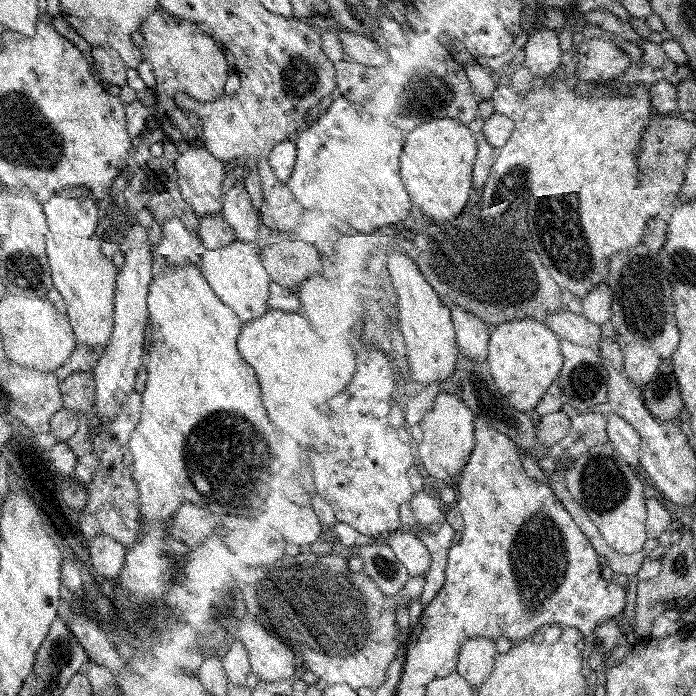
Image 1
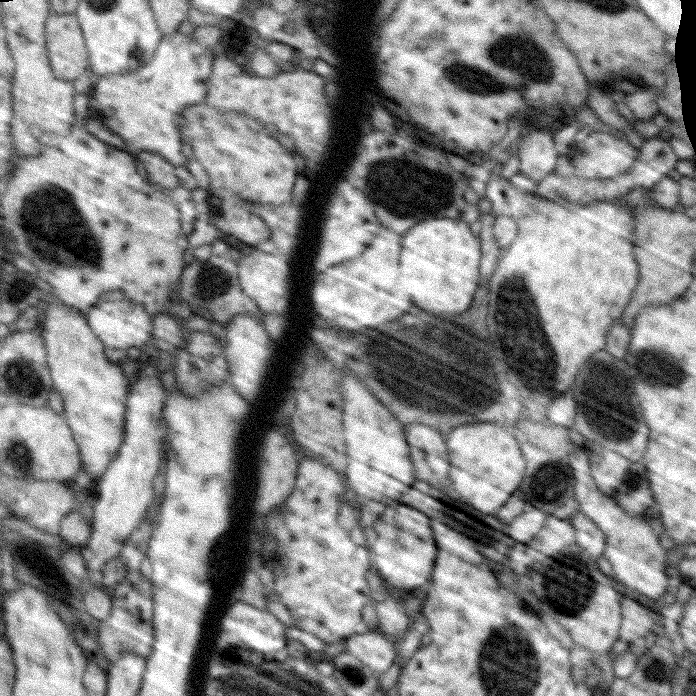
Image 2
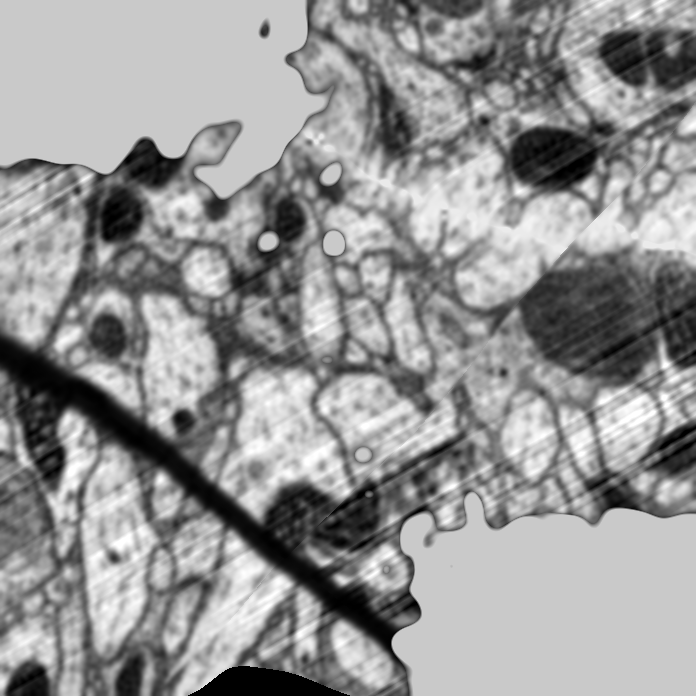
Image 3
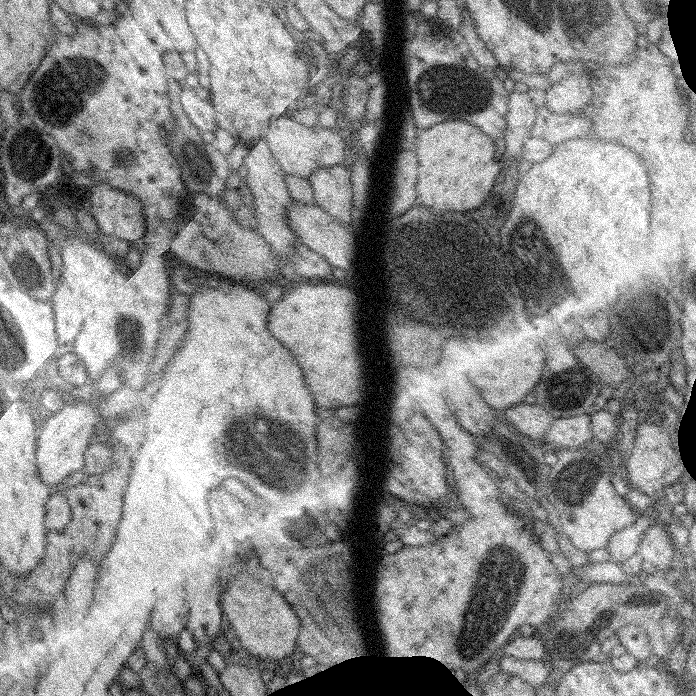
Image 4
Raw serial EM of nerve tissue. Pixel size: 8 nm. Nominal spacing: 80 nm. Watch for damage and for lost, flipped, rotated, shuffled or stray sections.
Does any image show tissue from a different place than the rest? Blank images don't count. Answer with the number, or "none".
none

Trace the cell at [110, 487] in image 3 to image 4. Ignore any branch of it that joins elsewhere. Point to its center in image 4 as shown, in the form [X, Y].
[2, 453]

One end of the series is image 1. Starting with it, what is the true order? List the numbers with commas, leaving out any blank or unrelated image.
1, 2, 3, 4

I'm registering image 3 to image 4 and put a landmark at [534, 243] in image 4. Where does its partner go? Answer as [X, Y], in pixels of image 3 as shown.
[681, 283]

